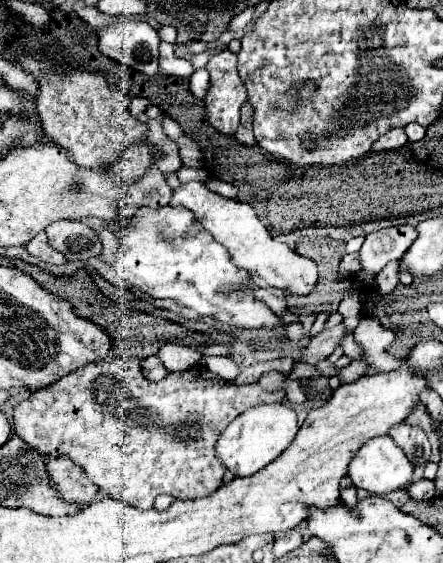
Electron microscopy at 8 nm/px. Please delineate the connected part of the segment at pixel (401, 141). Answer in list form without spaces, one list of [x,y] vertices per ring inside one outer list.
[[[394,128],[390,132],[386,132],[384,136],[380,136],[380,140],[372,146],[374,152],[384,152],[384,150],[396,150],[402,148],[408,142],[404,128]]]

